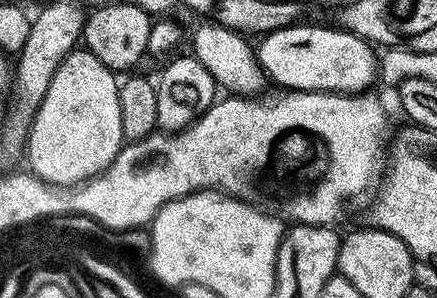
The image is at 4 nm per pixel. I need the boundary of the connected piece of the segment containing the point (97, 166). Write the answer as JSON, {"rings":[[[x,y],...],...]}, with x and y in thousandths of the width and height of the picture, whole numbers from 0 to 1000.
{"rings":[[[172,158],[137,211],[55,490],[55,513],[69,523],[66,564],[89,607],[126,628],[176,628],[233,584],[265,534],[284,463],[275,426],[275,272],[261,258],[263,235],[238,225],[192,158]]]}

